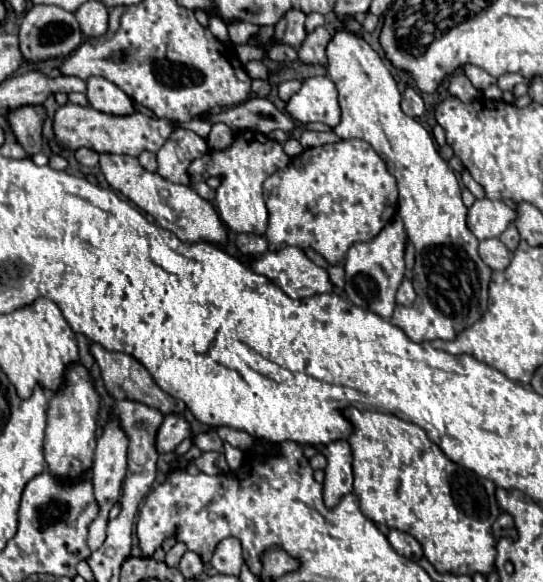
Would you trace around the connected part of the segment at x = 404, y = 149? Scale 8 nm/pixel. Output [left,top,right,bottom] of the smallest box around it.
[327,29,491,343]

